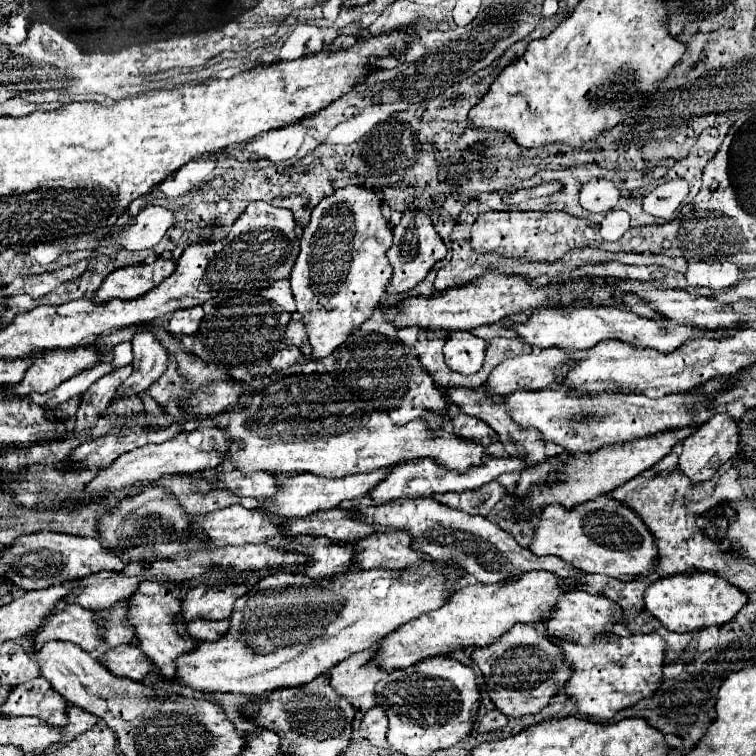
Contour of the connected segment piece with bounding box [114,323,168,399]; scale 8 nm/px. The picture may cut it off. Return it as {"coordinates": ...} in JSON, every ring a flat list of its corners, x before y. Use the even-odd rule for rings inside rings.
{"coordinates":[[144,323,134,333,134,373,116,389,116,399,144,393,166,371,168,349,158,341,150,327,152,323]]}

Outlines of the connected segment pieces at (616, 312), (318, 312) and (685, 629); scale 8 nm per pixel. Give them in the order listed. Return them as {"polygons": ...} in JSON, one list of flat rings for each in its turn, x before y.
{"polygons":[[[580,307,580,309,534,309,524,323,512,323,510,329,526,343,534,347,564,347,564,349,592,349,600,341,620,339,634,347,652,347,660,353,670,353,678,349,684,341,692,337,720,337,716,331,702,331,694,325,682,325,676,321,656,323,646,317,638,317,634,313,622,311,618,307]],[[348,185,336,189,330,197,324,197,314,207,312,219,304,227,300,239,300,255,290,273,292,293,298,313,306,323,314,357,326,357,328,353,332,353,340,343,346,341,352,331,356,331,366,319,372,317,374,307,380,305,380,299,392,277,392,265,386,257,390,245,392,227,382,215,382,199,372,189,366,189,362,185]],[[700,571,654,581,644,593,646,611,656,617,668,631,676,633,690,633,710,625,724,625,746,605,746,599,746,593,730,585,724,577]]]}

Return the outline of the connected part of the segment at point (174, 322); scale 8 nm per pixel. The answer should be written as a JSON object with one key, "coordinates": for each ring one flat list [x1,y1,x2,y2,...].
{"coordinates":[[200,305,188,307,188,309,178,309,172,313,172,317,168,321,168,331,172,335,192,335,192,333,196,333,202,317,204,317,204,309]]}

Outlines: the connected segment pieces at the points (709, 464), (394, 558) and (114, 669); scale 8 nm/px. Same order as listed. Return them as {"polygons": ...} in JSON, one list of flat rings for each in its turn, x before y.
{"polygons":[[[714,415,706,423,702,423,690,437,684,439,686,447,680,455,680,471,692,481,692,483,702,483,706,479,712,479,712,475,718,471,722,463,732,459,738,451,738,429,736,421,724,415]],[[404,531,376,533,372,537,360,539,356,545,356,565,360,569,410,569,414,565,424,565,426,557,412,547,412,537]],[[132,643,108,649,100,657,100,663,106,665,106,669,116,677,128,677,132,681,142,681,148,673,154,671,152,661,148,661,144,653,140,653,140,649,136,649]]]}

